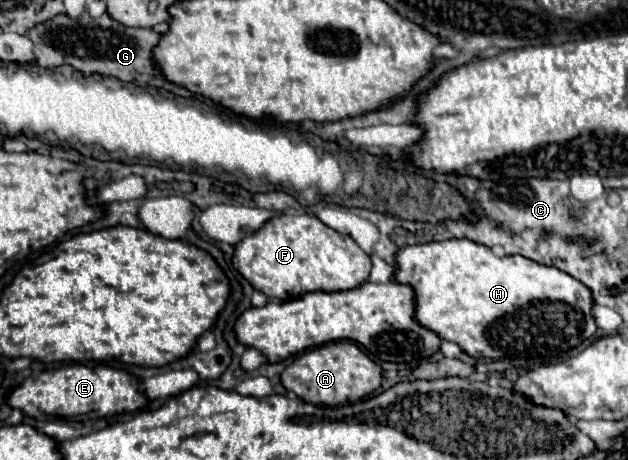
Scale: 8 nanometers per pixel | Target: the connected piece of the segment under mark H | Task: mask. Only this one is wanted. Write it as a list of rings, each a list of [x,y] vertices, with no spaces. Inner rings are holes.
[[[443,240],[443,242],[431,242],[431,244],[415,244],[415,246],[405,246],[401,250],[395,252],[395,272],[393,272],[395,280],[399,284],[407,284],[413,288],[415,292],[415,322],[423,324],[423,328],[431,328],[431,332],[435,332],[439,338],[455,342],[461,346],[463,352],[467,352],[471,358],[479,360],[479,358],[531,358],[531,360],[555,360],[561,354],[577,348],[583,340],[587,340],[589,336],[593,336],[597,332],[597,324],[593,320],[591,314],[591,290],[575,280],[573,276],[569,276],[567,272],[555,268],[555,266],[545,266],[539,264],[535,260],[527,260],[525,256],[495,256],[491,252],[491,248],[483,246],[483,244],[475,244],[471,240]]]

